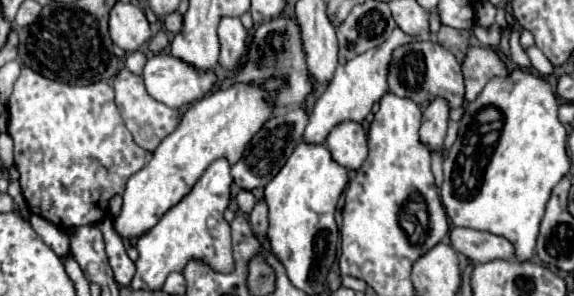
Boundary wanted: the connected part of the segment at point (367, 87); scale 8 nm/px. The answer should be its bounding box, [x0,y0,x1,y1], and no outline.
[304,28,414,142]

